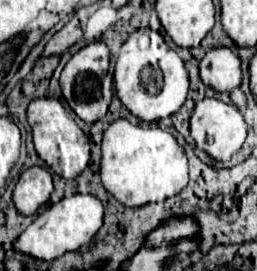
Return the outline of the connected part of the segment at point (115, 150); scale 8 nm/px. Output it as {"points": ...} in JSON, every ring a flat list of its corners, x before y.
{"points":[[115,120,103,134,101,182,123,206,145,206,179,194,187,182,187,156,177,140,155,126,133,126,129,120]]}

